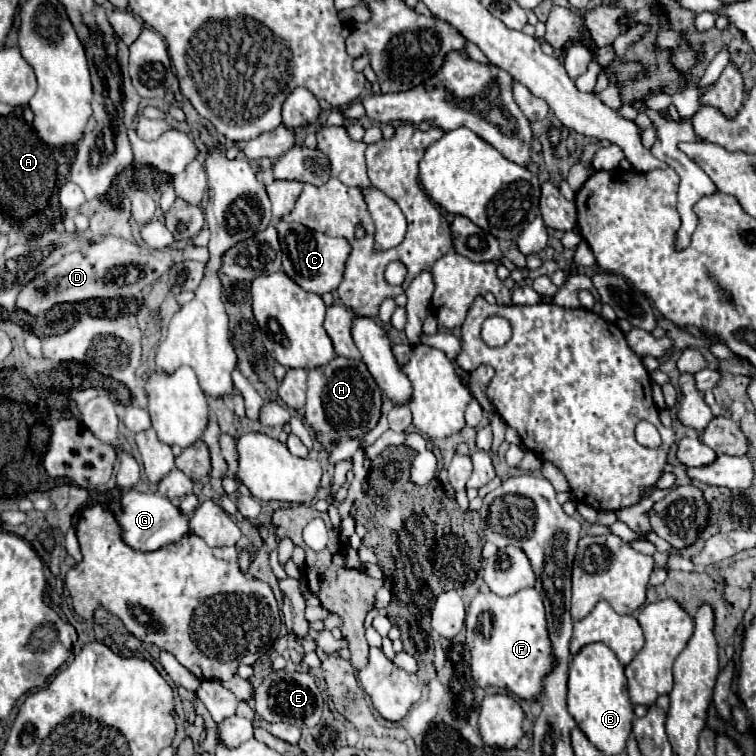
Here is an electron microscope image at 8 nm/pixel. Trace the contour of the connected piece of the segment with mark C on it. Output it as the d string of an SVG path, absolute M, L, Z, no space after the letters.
M277 221L277 233L279 233L279 243L283 251L283 271L305 291L323 295L327 291L335 291L343 279L343 267L345 259L351 251L349 243L345 239L335 239L325 233L317 233L301 223L291 223L291 221Z

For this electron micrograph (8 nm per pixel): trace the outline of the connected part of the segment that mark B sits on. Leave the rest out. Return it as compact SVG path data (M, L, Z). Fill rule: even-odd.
M589 643L573 657L569 669L569 713L577 721L577 727L589 737L589 741L605 755L617 755L625 749L631 733L633 705L627 695L627 679L617 655L605 643Z

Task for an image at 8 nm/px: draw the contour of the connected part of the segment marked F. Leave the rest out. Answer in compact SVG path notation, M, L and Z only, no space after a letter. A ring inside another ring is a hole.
M535 587L521 589L509 597L479 591L469 603L465 627L471 651L471 675L479 687L505 687L523 699L539 695L543 675L551 671L553 659L543 601Z

